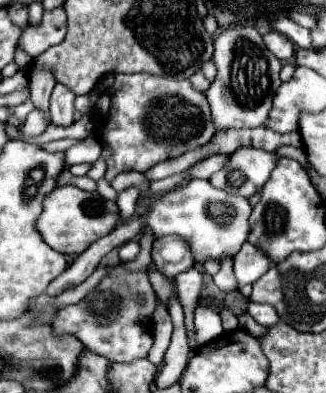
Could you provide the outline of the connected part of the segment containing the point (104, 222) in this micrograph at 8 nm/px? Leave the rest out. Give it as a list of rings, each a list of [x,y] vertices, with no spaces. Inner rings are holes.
[[[72,184],[56,188],[44,200],[44,214],[40,216],[40,234],[54,250],[62,254],[82,254],[96,238],[110,234],[120,222],[118,206],[114,200],[102,198],[98,192],[84,192]]]

